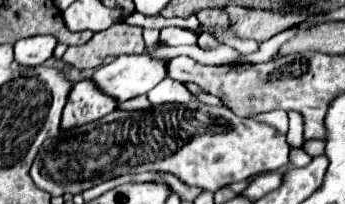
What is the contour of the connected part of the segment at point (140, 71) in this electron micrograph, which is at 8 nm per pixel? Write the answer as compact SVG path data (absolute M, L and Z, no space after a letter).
M148 53L122 55L102 65L92 75L92 83L116 101L128 101L146 95L166 77L166 61L156 61Z

